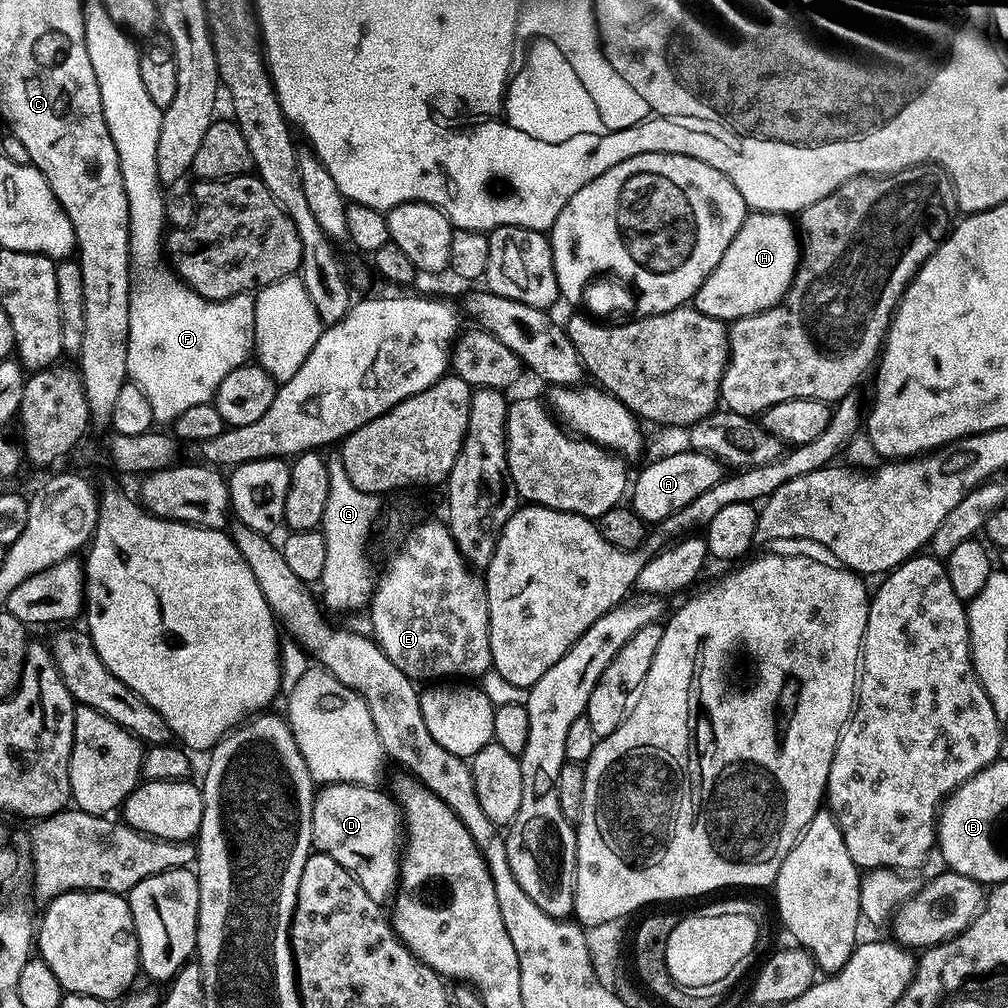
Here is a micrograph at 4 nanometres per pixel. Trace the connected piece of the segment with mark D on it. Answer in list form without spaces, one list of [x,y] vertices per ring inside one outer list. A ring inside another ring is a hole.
[[[370,784],[323,785],[312,798],[310,834],[315,851],[334,858],[334,862],[345,868],[376,904],[383,905],[393,899],[400,879],[398,849],[402,844],[402,813],[395,799],[387,791],[379,792],[378,789]]]

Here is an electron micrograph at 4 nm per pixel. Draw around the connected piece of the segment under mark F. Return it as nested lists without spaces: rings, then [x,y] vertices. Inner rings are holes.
[[[128,204],[128,262],[132,281],[126,354],[128,380],[146,394],[153,421],[160,426],[171,425],[178,414],[190,410],[190,406],[209,403],[215,397],[222,378],[249,363],[256,343],[254,310],[258,307],[255,295],[247,292],[225,300],[207,300],[178,278],[177,273],[175,276],[167,272],[165,260],[166,220],[136,220],[136,204]]]

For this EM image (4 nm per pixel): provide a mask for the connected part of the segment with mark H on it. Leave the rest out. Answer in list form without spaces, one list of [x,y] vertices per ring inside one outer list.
[[[783,212],[745,215],[738,234],[726,246],[726,254],[722,254],[722,260],[710,270],[706,282],[702,282],[694,298],[695,308],[716,320],[731,322],[779,304],[791,288],[800,264],[802,240],[799,235],[796,237],[792,220],[791,215]]]

